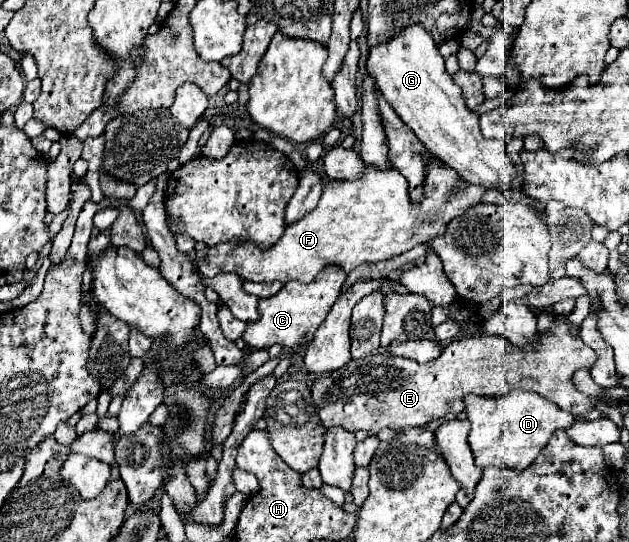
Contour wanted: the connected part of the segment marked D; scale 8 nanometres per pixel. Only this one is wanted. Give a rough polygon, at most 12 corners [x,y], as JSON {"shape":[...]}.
{"shape":[[525,390],[465,396],[479,468],[525,470],[575,416]]}

